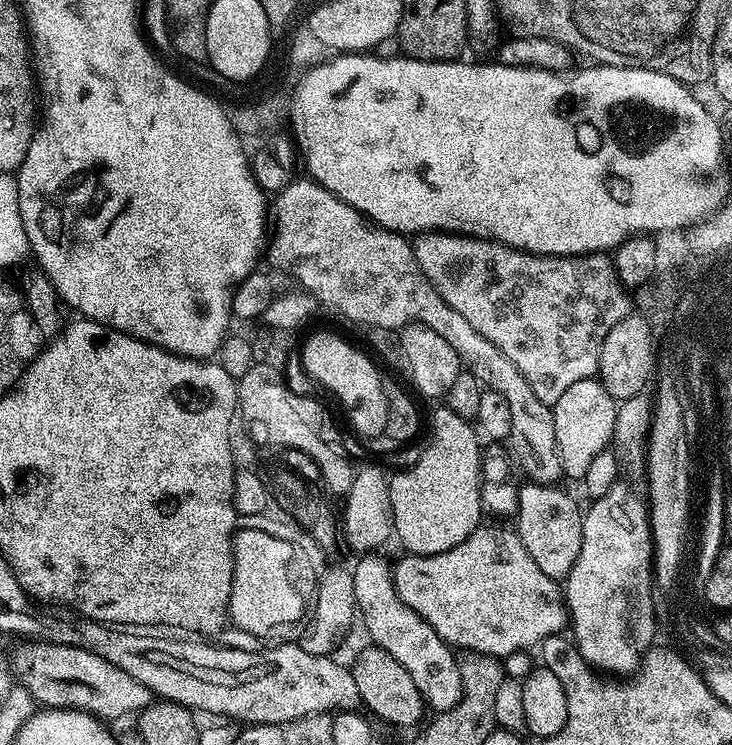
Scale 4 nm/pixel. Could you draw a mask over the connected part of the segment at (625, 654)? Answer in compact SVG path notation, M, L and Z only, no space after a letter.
M617 482L608 493L588 504L589 508L583 513L582 550L578 550L578 558L562 584L576 648L586 663L604 674L634 672L644 653L653 647L655 640L652 639L656 636L656 612L652 609L654 583L649 505L636 495L633 489Z

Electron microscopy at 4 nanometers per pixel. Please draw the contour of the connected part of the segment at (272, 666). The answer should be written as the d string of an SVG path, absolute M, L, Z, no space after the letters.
M79 614L71 618L73 620L68 620L64 624L64 636L56 631L51 633L51 643L64 643L66 646L90 650L116 668L126 670L130 678L142 682L142 686L149 688L153 697L172 700L175 704L182 704L185 708L193 709L197 713L209 712L212 715L209 717L212 718L227 718L229 721L243 722L245 725L279 724L283 726L303 716L312 716L315 712L325 714L332 714L337 710L351 712L360 704L358 686L354 686L354 678L347 667L338 665L332 660L331 655L308 654L296 642L287 642L276 649L265 647L258 652L247 652L215 646L210 642L195 644L196 640L192 638L167 640L164 636L143 636L145 634L143 631L99 624L98 621L85 619Z

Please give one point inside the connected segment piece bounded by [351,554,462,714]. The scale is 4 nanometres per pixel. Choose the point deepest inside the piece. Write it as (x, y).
(392, 626)

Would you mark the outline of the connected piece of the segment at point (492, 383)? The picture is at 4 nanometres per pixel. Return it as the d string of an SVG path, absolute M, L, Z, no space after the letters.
M311 178L293 179L292 183L287 184L282 191L275 193L274 196L274 220L276 216L276 233L270 236L270 252L272 248L272 256L284 268L293 268L296 276L300 279L299 287L307 292L309 296L320 300L332 312L337 312L340 316L345 316L348 320L353 320L356 324L364 324L365 329L372 327L386 327L395 330L403 329L405 324L415 322L424 324L430 330L434 330L434 334L438 334L447 344L454 349L454 354L458 354L460 359L460 367L465 372L474 374L474 378L478 378L478 382L483 384L485 389L490 392L502 394L502 398L506 398L506 402L510 402L510 434L508 435L507 447L512 447L511 455L514 457L515 463L520 463L522 471L528 475L527 479L533 484L543 484L545 486L559 485L562 480L564 471L562 470L562 462L558 458L558 442L554 438L554 414L552 413L552 405L542 402L542 398L538 398L538 394L534 394L534 390L530 390L530 382L526 382L526 378L522 378L522 374L518 374L518 366L514 366L514 362L510 362L510 358L506 358L506 354L502 354L502 350L498 350L498 346L494 346L494 342L490 342L488 338L482 338L482 334L478 334L478 330L474 330L474 326L470 326L470 322L466 322L466 318L462 318L462 314L458 314L458 310L454 310L454 306L446 306L446 302L442 298L442 294L438 294L438 290L434 290L432 283L426 278L426 274L422 274L422 270L416 261L416 255L409 243L401 233L391 232L385 228L380 228L376 224L369 222L358 210L354 210L354 206L350 206L346 202L334 195L330 190L326 190L321 184L316 183Z

